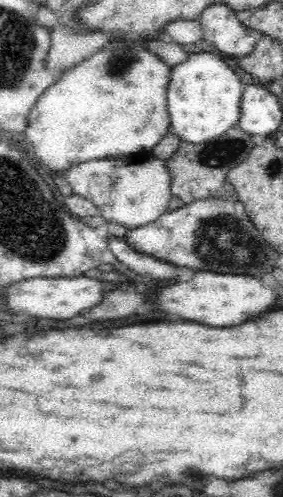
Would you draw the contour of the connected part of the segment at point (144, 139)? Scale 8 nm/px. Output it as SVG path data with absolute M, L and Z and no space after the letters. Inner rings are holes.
M123 46L115 48L115 50L96 51L95 54L76 63L71 70L63 72L55 84L52 84L48 89L44 90L41 97L34 104L34 108L30 110L27 119L27 130L25 136L27 142L33 147L32 160L37 164L45 164L51 170L69 170L73 166L89 162L91 160L107 160L107 159L133 159L140 156L142 153L150 155L152 148L161 142L163 136L169 134L168 127L170 126L169 113L167 110L167 86L169 84L169 68L156 54L153 54L148 48L147 50L133 50L135 46Z

